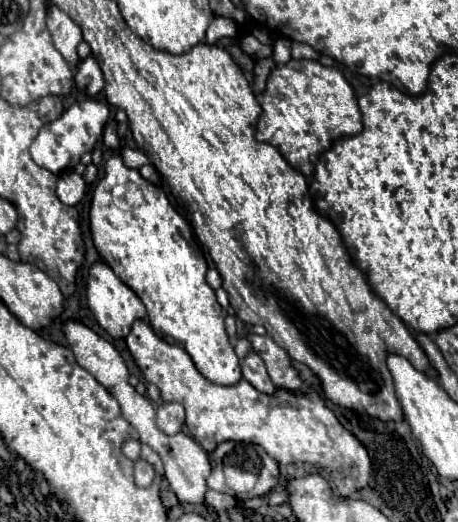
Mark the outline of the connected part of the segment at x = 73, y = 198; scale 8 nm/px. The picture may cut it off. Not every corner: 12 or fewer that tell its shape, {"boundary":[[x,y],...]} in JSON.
{"boundary":[[75,171],[59,176],[56,195],[65,205],[77,205],[86,183]]}

